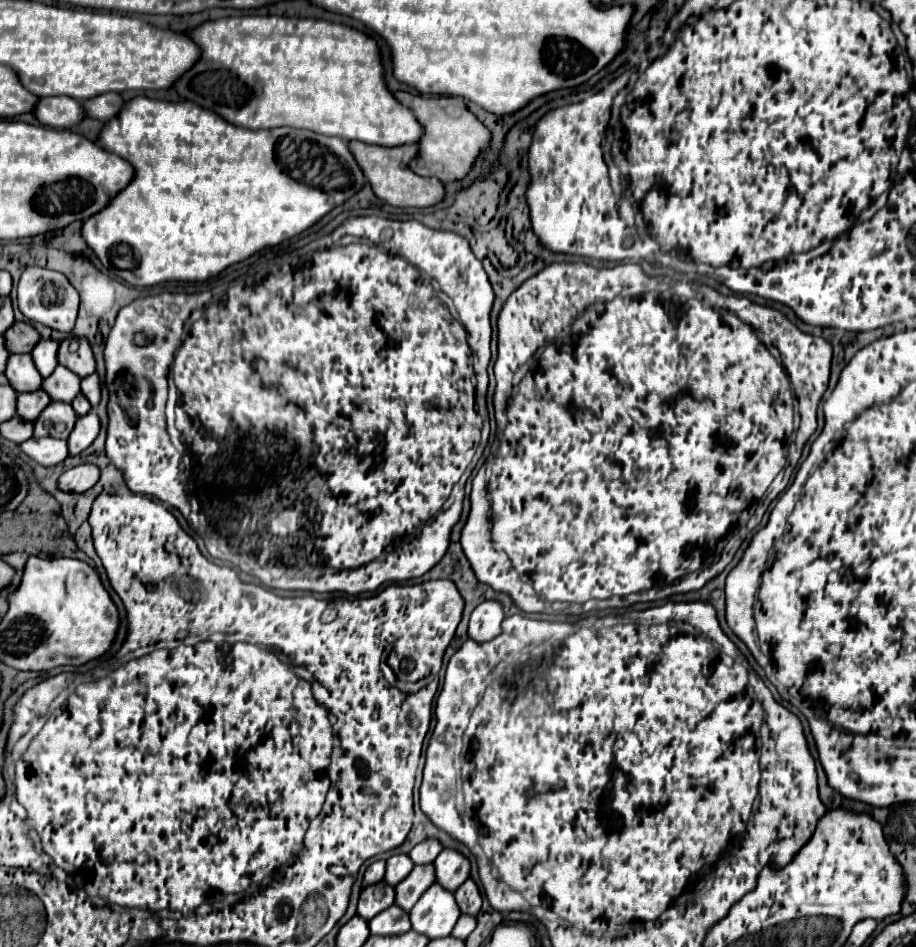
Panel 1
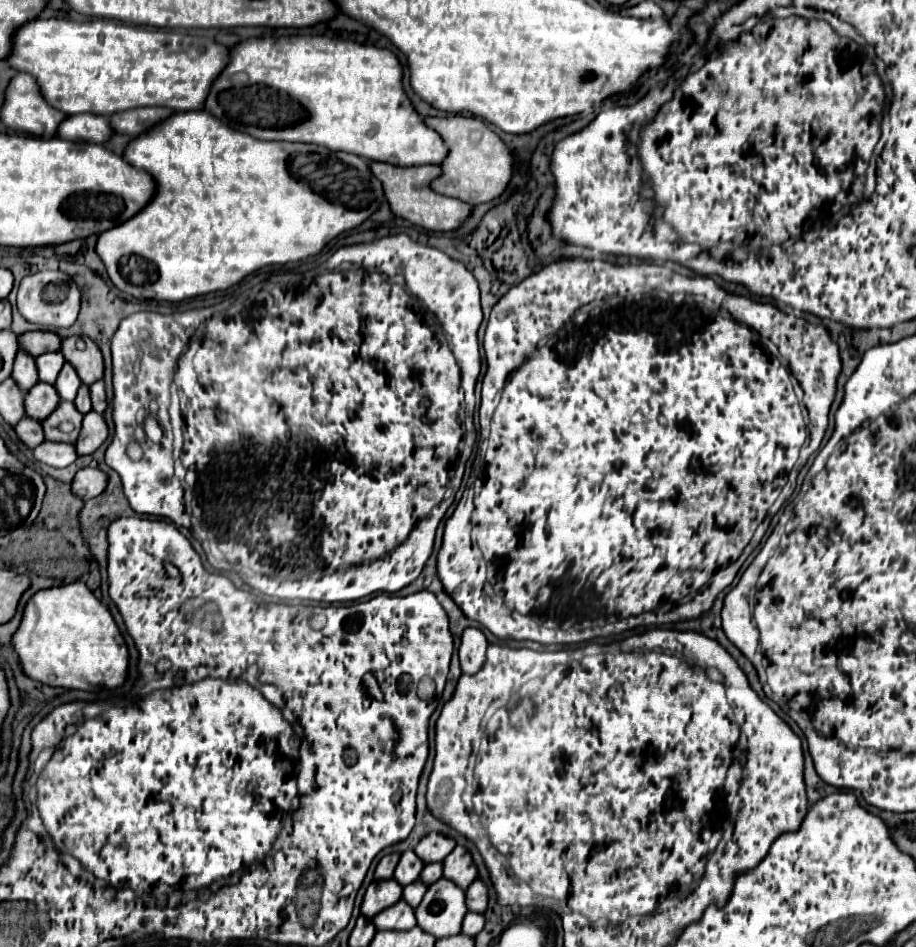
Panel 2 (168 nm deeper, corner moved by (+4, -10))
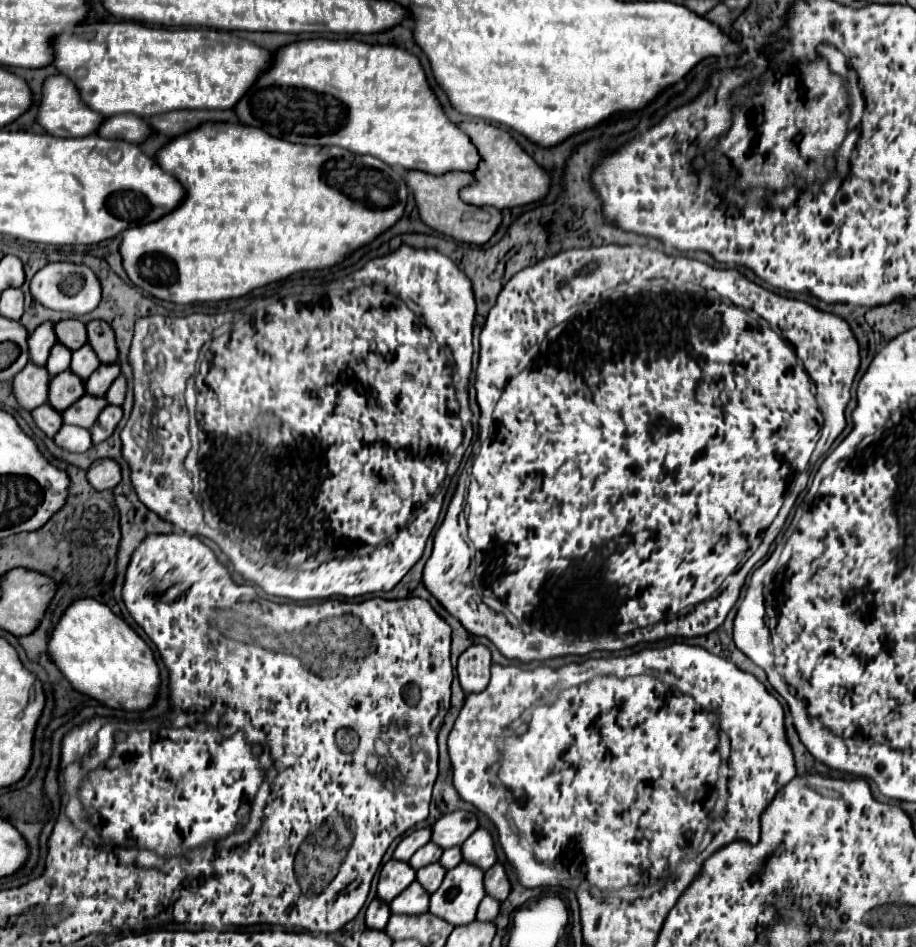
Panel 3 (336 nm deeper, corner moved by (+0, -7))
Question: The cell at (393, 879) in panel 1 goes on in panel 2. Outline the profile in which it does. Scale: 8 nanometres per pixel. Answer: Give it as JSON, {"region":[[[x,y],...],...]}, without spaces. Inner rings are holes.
{"region":[[[404,851],[400,857],[400,863],[394,871],[394,879],[398,883],[402,883],[402,887],[404,887],[408,883],[414,883],[422,869],[424,869],[424,861],[414,851]]]}

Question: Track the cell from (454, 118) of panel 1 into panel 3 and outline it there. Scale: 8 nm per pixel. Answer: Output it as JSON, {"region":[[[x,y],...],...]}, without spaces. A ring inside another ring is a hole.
{"region":[[[482,120],[462,122],[458,124],[458,128],[470,138],[480,154],[480,164],[472,172],[474,182],[460,190],[460,198],[464,202],[474,206],[494,206],[502,210],[530,204],[534,200],[540,200],[548,192],[550,178],[546,176],[546,172],[518,146],[518,142],[506,130]]]}

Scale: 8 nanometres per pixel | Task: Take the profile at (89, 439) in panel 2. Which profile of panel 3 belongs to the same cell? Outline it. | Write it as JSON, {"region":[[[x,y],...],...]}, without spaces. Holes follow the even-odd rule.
{"region":[[[106,406],[100,412],[100,416],[94,422],[94,426],[90,428],[92,444],[100,444],[106,438],[110,438],[112,432],[114,432],[114,428],[116,428],[116,424],[120,422],[120,418],[122,418],[122,408],[120,406]]]}

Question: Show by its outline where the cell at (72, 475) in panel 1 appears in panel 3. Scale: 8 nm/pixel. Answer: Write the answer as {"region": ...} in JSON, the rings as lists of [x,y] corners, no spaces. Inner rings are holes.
{"region":[[[96,460],[90,464],[90,468],[86,470],[88,482],[94,490],[112,490],[120,480],[120,466],[114,460]]]}

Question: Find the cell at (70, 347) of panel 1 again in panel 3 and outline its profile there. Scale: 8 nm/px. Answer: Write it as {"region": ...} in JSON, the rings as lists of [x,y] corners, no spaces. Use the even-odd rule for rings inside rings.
{"region":[[[94,320],[86,324],[86,332],[88,332],[88,346],[92,346],[98,360],[102,364],[114,364],[118,352],[116,352],[112,328],[108,328],[108,324],[104,324],[102,320]]]}

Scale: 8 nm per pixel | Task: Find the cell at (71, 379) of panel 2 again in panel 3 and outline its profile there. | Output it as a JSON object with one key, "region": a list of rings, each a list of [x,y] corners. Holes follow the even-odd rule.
{"region":[[[86,344],[82,348],[78,348],[76,352],[72,352],[72,362],[70,362],[70,370],[80,378],[80,380],[88,380],[88,376],[100,366],[100,362],[96,360],[96,354],[92,352],[92,348]]]}

